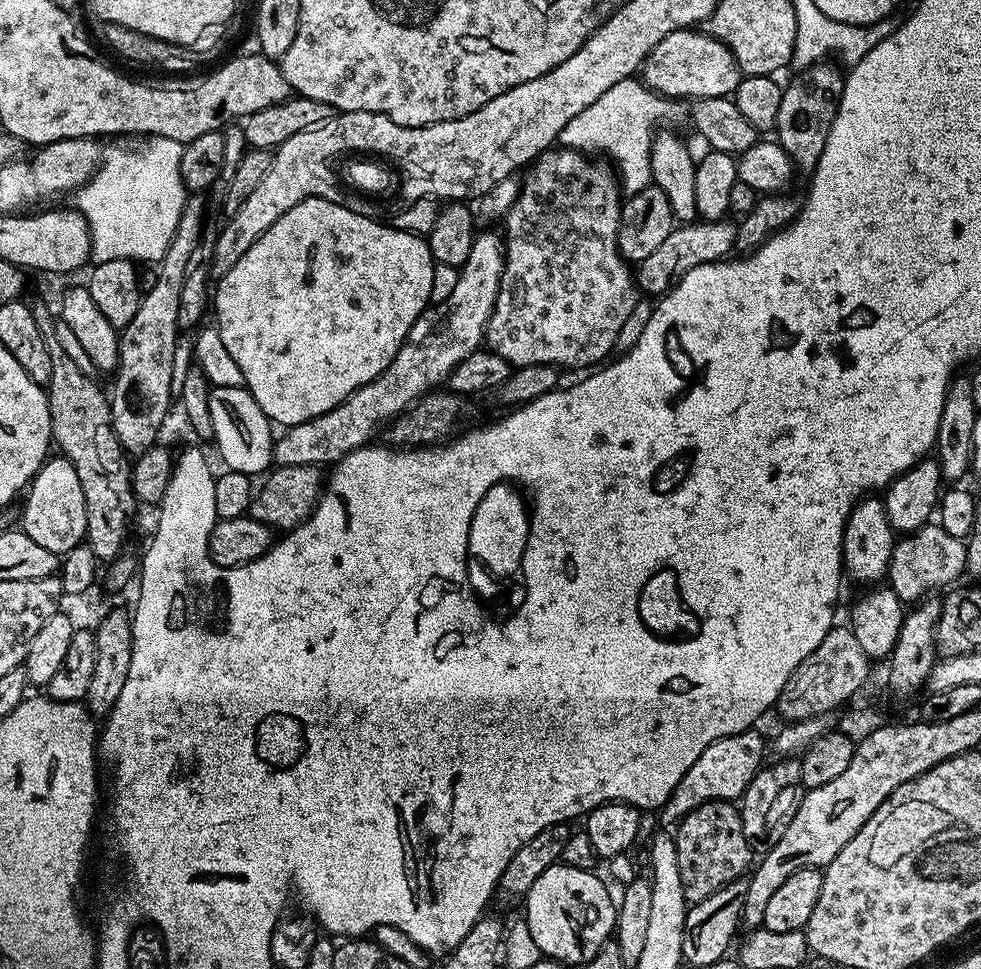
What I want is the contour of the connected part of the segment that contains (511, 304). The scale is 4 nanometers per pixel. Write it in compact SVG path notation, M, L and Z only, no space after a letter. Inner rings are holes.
M563 146L549 148L547 152L537 156L531 167L527 169L527 172L529 171L528 177L523 177L518 198L514 202L514 206L510 206L508 215L502 221L502 235L506 245L504 249L504 273L502 274L496 305L488 323L486 344L491 351L499 354L513 368L525 368L535 364L555 364L561 369L567 370L567 368L584 367L584 369L587 369L589 366L599 365L605 359L603 356L607 352L611 353L613 351L619 330L625 325L626 318L629 318L631 311L634 310L638 299L638 288L634 283L633 269L632 272L628 269L631 268L629 261L625 260L618 246L622 189L617 173L607 163L604 163L604 165L599 164L599 162L604 163L599 159L589 158L585 153L575 152L573 148Z

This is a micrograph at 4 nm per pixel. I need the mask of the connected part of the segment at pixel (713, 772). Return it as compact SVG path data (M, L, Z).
M755 727L740 731L738 734L728 735L726 738L719 739L718 742L711 743L698 756L693 766L682 776L681 782L672 792L671 796L659 809L661 824L657 824L657 813L652 810L641 811L638 820L638 833L635 838L635 845L647 845L660 825L670 828L679 823L687 813L693 812L698 806L710 800L737 801L744 795L745 788L749 781L753 779L756 772L763 765L764 759L764 740Z

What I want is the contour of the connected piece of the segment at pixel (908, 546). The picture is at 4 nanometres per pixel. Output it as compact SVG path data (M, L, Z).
M929 522L917 532L901 535L893 543L886 584L894 590L894 594L898 594L900 600L916 602L929 594L936 594L939 588L947 589L955 585L955 580L965 575L965 566L964 541L954 538L954 534L946 534L946 530L942 530L939 523Z

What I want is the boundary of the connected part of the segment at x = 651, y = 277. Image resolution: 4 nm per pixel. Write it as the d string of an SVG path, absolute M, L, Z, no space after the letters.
M728 218L700 220L673 227L670 238L665 238L662 246L658 246L658 250L654 250L654 254L650 254L650 258L639 261L639 287L643 291L645 288L648 292L656 292L655 294L670 292L673 284L683 278L687 272L694 270L694 266L702 266L715 260L725 259L736 246L736 224L730 221L731 219Z

